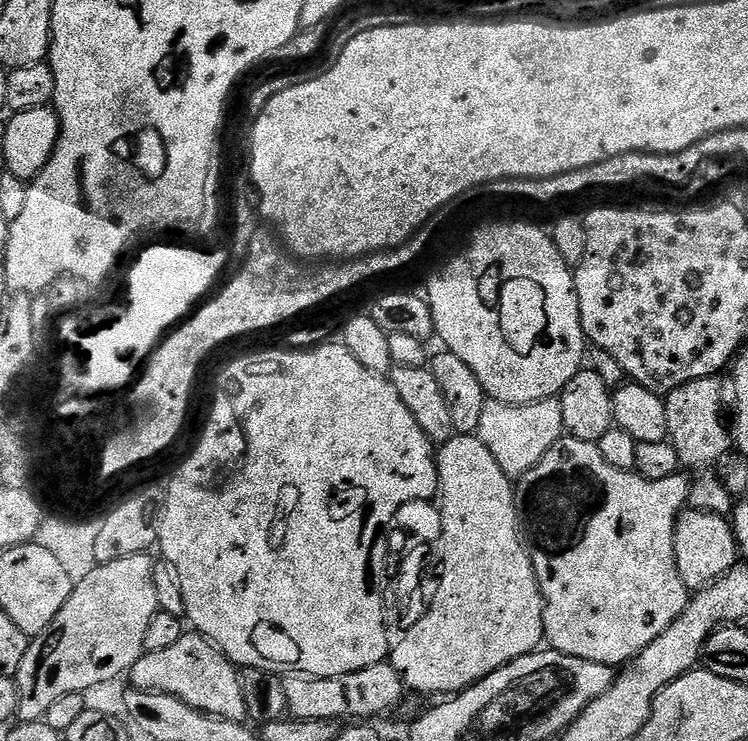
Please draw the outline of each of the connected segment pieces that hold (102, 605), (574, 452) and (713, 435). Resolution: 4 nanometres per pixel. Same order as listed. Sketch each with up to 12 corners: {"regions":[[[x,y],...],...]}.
{"regions":[[[154,560],[97,564],[31,637],[21,721],[121,679],[160,611]],[[561,436],[515,481],[551,651],[624,666],[688,605],[684,474]],[[715,376],[664,400],[668,440],[685,469],[729,455]]]}

